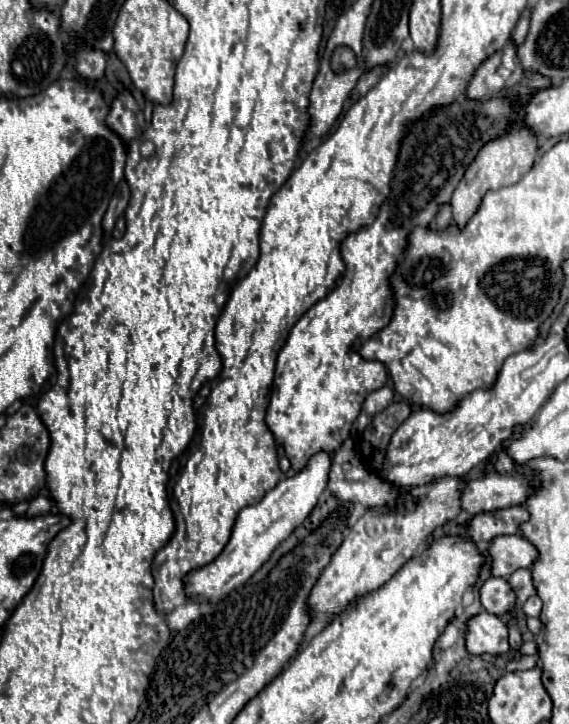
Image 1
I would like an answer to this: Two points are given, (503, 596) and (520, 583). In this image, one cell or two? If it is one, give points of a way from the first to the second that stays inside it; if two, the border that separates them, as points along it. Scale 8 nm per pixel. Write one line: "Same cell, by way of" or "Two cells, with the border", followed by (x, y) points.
Two cells, with the border (506, 578), (507, 583), (509, 583), (514, 593), (514, 608)

